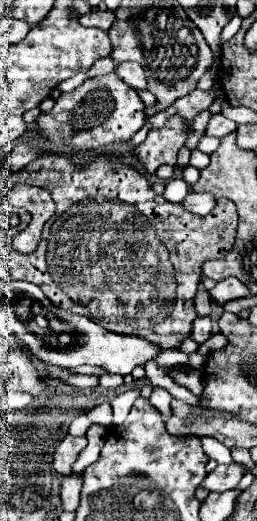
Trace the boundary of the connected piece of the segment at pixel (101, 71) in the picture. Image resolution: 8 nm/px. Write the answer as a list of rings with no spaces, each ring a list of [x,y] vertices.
[[[99,59],[89,71],[87,71],[87,77],[97,77],[97,75],[105,75],[105,73],[111,73],[115,69],[115,63],[111,59]]]

